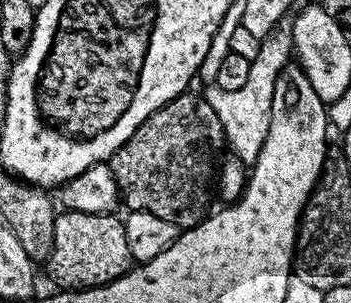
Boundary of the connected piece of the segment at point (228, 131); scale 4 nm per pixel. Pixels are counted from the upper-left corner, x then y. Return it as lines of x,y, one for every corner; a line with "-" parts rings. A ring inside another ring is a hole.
284,17
276,24
268,36
260,40
257,53
252,56
250,76
240,89
227,92
216,85
204,90
204,97
219,117
225,131
228,146
235,149
234,154
243,161
257,159
271,121
271,101
274,99
275,81
279,73
291,61
293,55
293,22

